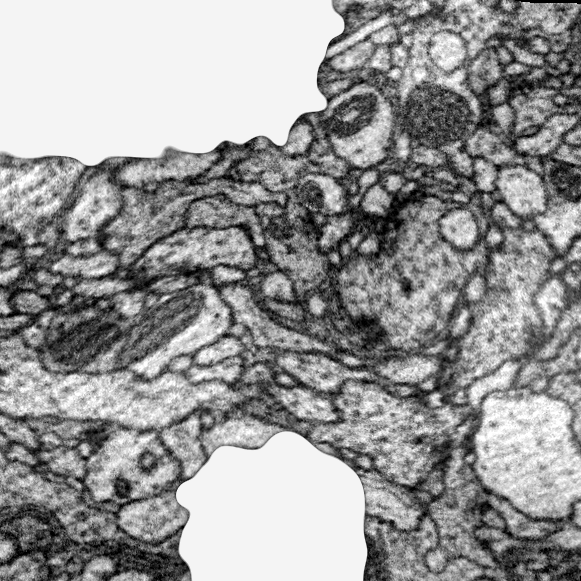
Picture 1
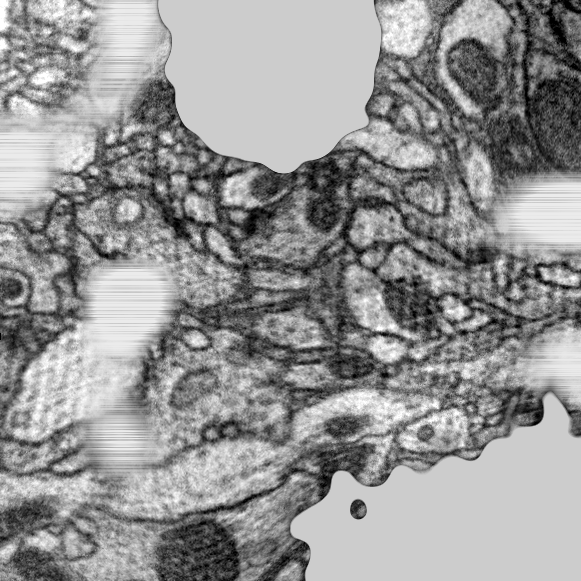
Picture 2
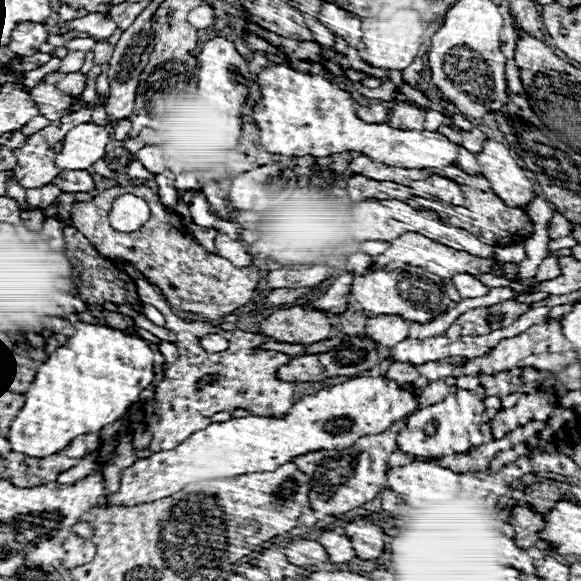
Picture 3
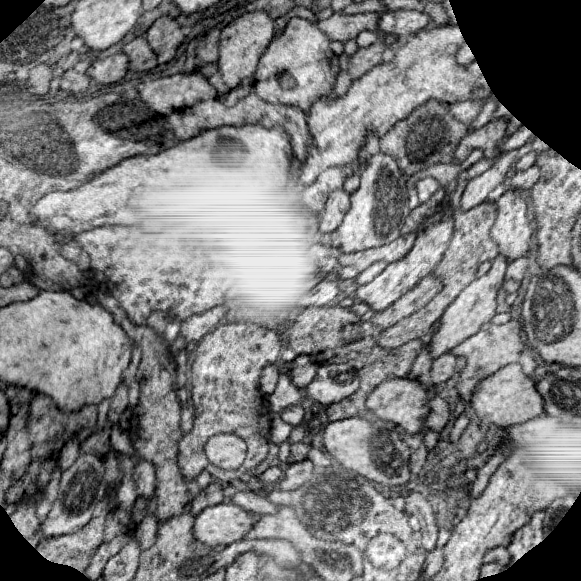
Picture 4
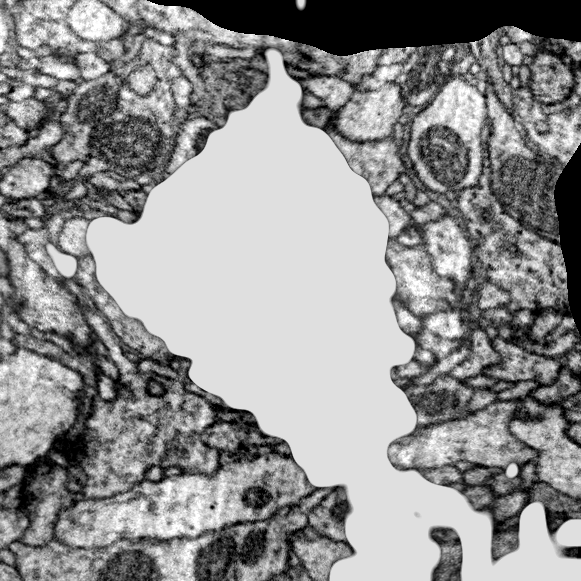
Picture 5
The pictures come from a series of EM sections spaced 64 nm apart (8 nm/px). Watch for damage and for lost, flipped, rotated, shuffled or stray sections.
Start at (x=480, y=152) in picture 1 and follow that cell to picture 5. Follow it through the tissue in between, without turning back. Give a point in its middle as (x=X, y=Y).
(x=94, y=100)

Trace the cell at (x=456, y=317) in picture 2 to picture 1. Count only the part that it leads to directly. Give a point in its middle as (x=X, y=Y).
(x=129, y=305)

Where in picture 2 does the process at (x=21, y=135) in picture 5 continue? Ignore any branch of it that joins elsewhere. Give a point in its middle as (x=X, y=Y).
(x=25, y=113)

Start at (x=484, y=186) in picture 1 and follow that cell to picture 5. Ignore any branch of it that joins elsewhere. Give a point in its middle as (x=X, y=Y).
(x=71, y=170)

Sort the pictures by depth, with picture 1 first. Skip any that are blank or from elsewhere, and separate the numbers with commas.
1, 4, 5, 3, 2

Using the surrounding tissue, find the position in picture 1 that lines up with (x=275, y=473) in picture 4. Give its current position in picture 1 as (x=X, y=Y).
(x=444, y=176)

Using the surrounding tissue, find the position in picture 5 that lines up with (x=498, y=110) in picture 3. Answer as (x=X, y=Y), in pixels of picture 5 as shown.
(x=459, y=187)

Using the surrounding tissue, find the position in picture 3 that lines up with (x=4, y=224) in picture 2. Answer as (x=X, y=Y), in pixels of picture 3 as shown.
(x=0, y=222)

